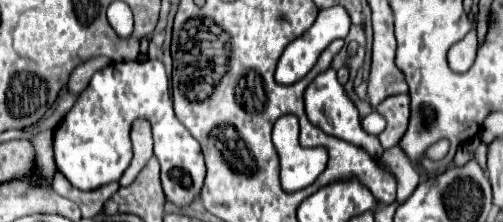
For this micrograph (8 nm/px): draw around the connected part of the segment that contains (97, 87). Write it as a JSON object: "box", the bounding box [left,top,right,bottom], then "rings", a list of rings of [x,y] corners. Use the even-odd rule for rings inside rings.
{"box":[54,60,206,206],"rings":[[[160,60],[112,62],[92,76],[74,108],[54,130],[54,160],[58,172],[76,188],[98,188],[120,180],[132,160],[130,128],[138,116],[152,126],[154,156],[162,166],[162,188],[166,198],[176,206],[190,204],[200,196],[206,176],[204,156],[200,144],[174,116],[170,80]]]}

